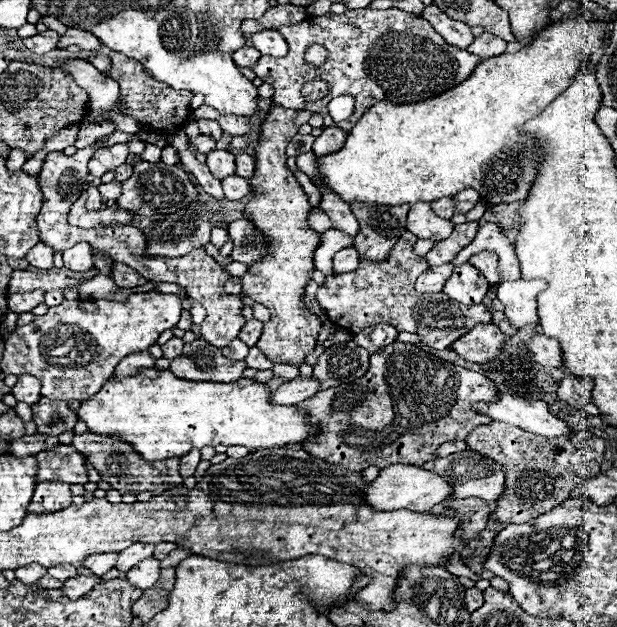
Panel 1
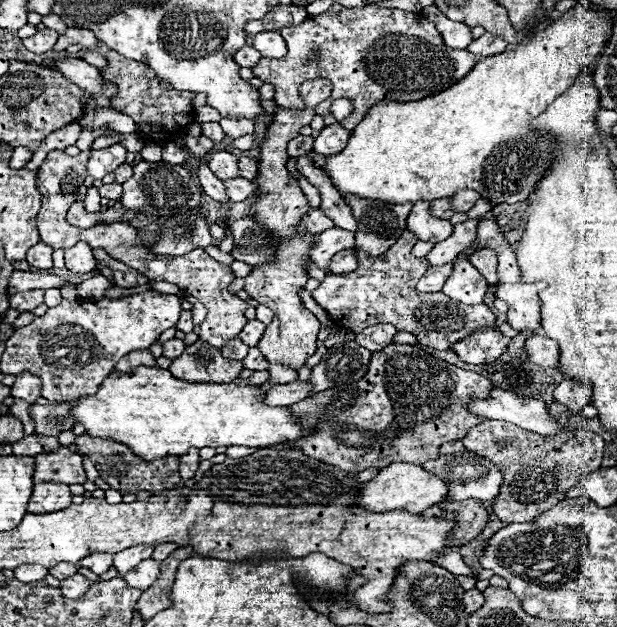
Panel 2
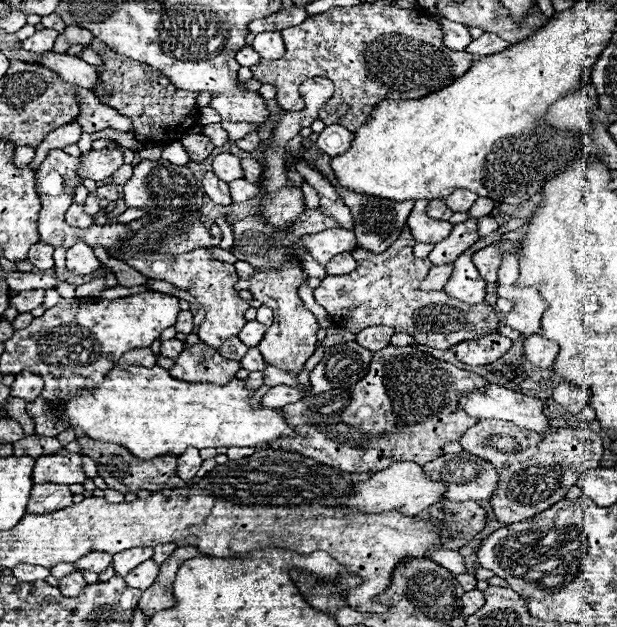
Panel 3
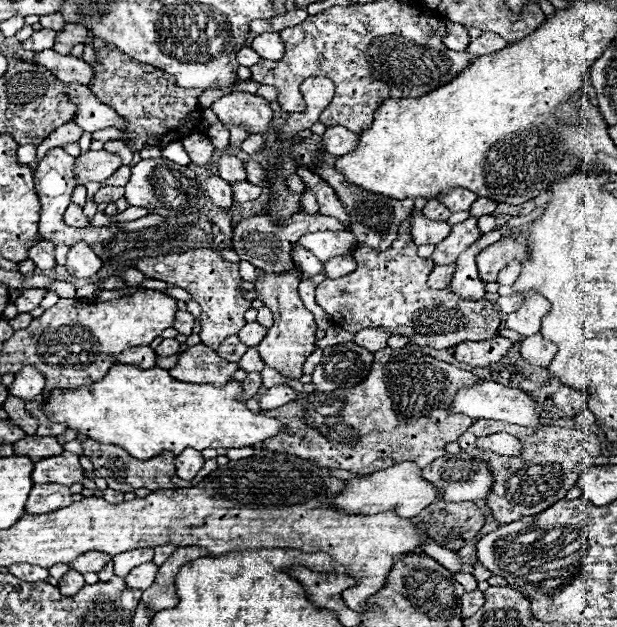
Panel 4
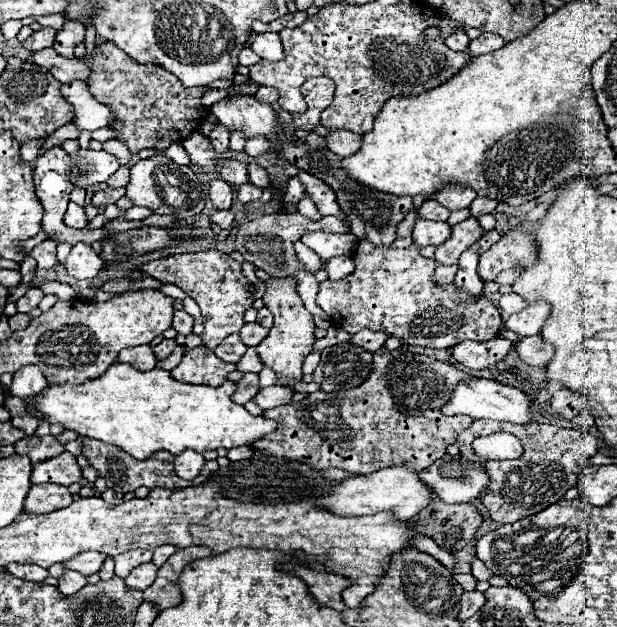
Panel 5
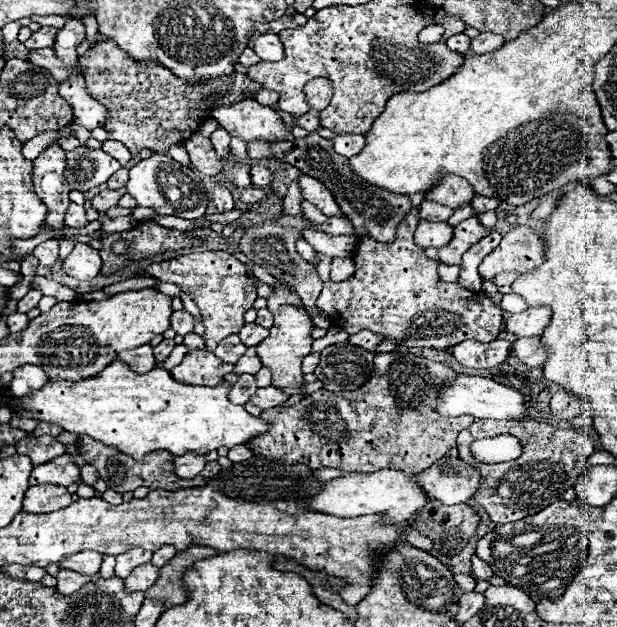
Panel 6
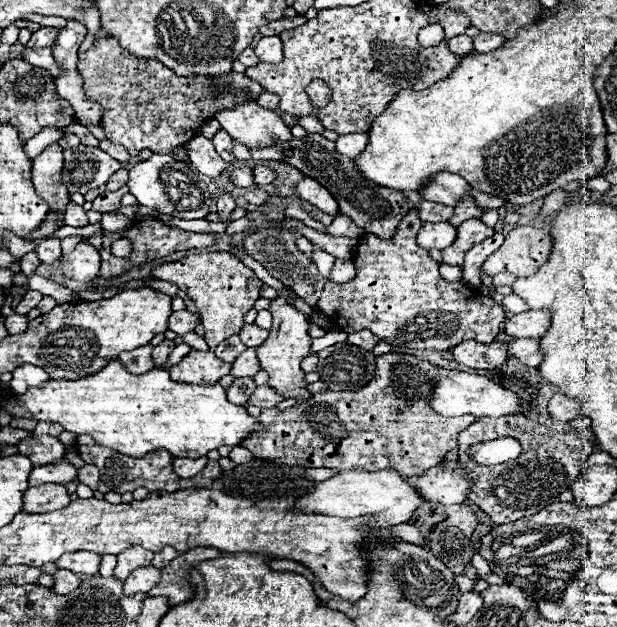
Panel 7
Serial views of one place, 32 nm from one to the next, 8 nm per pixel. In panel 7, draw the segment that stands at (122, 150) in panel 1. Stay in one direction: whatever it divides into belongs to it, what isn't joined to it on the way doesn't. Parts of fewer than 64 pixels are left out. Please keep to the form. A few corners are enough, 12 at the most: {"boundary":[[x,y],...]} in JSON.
{"boundary":[[100,148],[64,150],[68,194],[106,184],[120,162]]}

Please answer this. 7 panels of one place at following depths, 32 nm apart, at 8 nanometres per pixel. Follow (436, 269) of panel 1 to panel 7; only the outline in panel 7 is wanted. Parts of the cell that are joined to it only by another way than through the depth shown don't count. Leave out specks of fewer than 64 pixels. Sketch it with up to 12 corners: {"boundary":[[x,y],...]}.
{"boundary":[[440,266],[440,276],[446,282],[462,278],[460,266]]}

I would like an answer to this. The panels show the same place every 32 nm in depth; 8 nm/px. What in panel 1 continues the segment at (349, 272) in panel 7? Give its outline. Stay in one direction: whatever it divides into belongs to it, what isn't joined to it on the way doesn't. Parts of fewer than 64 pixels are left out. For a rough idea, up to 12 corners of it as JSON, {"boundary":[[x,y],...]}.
{"boundary":[[354,246],[334,254],[332,268],[336,274],[358,268],[360,256]]}

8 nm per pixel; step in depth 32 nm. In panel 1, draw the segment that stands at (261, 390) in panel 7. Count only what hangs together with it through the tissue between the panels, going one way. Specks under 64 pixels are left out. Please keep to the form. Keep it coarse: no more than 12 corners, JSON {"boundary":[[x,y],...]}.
{"boundary":[[296,378],[272,390],[270,402],[294,406],[318,392],[312,378]]}

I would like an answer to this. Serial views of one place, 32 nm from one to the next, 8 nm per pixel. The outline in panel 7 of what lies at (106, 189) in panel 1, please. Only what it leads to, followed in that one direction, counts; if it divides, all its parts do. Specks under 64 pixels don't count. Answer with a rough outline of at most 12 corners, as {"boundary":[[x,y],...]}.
{"boundary":[[128,186],[102,192],[92,204],[100,214],[112,214],[122,204]]}

